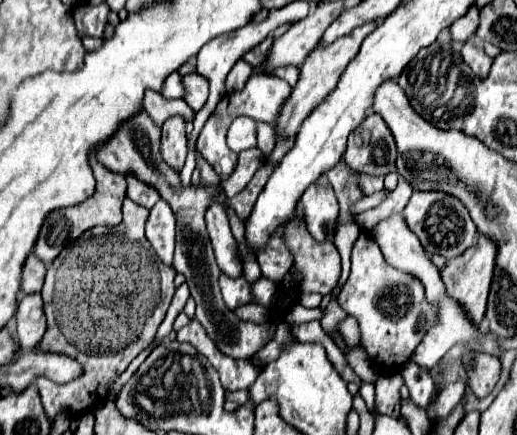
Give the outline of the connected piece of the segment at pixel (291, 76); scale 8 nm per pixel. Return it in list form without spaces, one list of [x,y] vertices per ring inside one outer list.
[[[287,65],[287,67],[279,67],[275,71],[271,71],[271,75],[277,75],[281,79],[285,79],[291,87],[297,83],[297,75],[299,75],[299,69],[293,67],[293,65]]]

